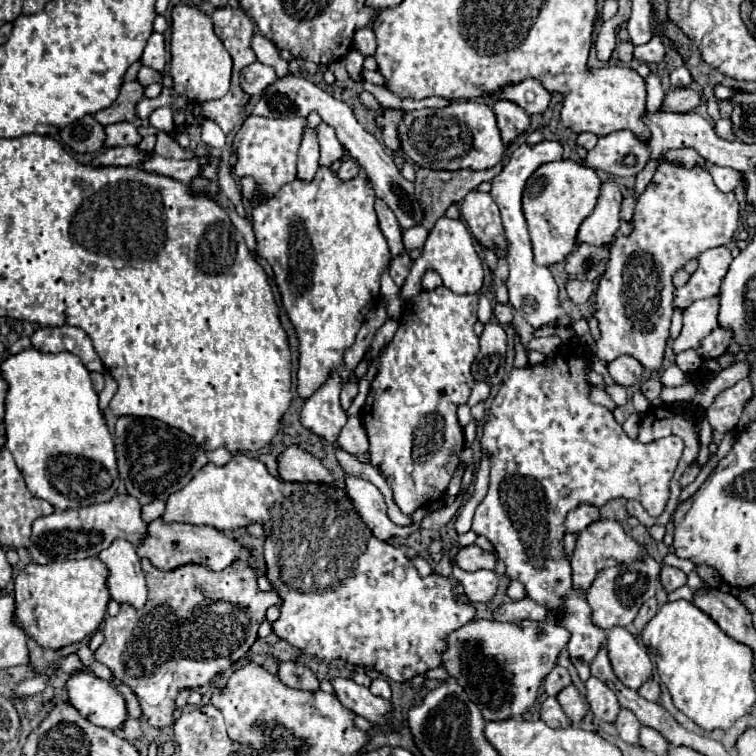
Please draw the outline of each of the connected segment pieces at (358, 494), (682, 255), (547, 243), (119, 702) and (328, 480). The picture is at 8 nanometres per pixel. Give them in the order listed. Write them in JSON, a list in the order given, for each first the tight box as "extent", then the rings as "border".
[{"extent":[345,474,419,540],"border":[[[345,474],[345,484],[357,514],[379,540],[387,540],[391,536],[409,536],[419,528],[419,526],[409,526],[409,528],[395,526],[387,518],[387,506],[381,492],[369,480]]]},{"extent":[595,162,739,370],"border":[[[661,162],[655,170],[653,180],[647,184],[645,192],[641,194],[635,216],[633,216],[633,232],[629,238],[617,236],[611,248],[609,268],[605,276],[599,280],[599,288],[595,292],[595,316],[599,320],[601,340],[597,340],[595,356],[603,366],[609,366],[617,356],[631,354],[637,358],[645,368],[659,370],[663,362],[663,352],[669,340],[669,326],[673,316],[673,282],[671,276],[679,270],[687,260],[697,258],[701,252],[727,244],[739,222],[739,204],[735,194],[723,194],[711,180],[709,172],[701,168],[687,170],[685,166]]]},{"extent":[523,160,601,266],"border":[[[575,160],[547,162],[531,174],[523,192],[523,212],[535,250],[535,262],[539,266],[563,262],[573,252],[577,244],[579,226],[595,208],[599,186],[601,180],[597,172]]]},{"extent":[67,672,129,732],"border":[[[93,672],[73,674],[67,682],[67,694],[81,716],[95,726],[115,732],[129,718],[125,698],[107,680],[93,676]]]},{"extent":[279,446,333,486],"border":[[[289,446],[279,458],[279,474],[285,482],[313,482],[333,486],[331,472],[317,460],[297,446]]]}]

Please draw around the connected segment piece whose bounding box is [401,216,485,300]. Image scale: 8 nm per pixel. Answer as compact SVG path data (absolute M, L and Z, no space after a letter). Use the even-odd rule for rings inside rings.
M441 216L435 222L435 226L433 226L433 230L431 230L431 234L429 234L429 238L427 238L427 242L423 246L421 258L413 262L411 274L407 276L407 282L401 288L401 296L405 300L409 300L417 292L421 292L421 276L429 268L437 270L441 274L441 278L443 278L445 288L449 288L455 294L477 294L481 290L483 276L485 276L483 264L481 264L481 258L477 254L473 236L471 236L469 228L461 220L453 220L453 218Z

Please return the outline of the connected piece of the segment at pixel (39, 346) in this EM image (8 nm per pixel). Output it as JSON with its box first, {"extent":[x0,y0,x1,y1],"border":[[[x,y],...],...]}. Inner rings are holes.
{"extent":[31,326,105,372],"border":[[[59,326],[59,328],[39,328],[31,336],[33,348],[45,354],[59,354],[59,352],[71,352],[75,354],[89,372],[105,372],[105,366],[101,358],[97,356],[91,338],[81,330],[73,326]]]}

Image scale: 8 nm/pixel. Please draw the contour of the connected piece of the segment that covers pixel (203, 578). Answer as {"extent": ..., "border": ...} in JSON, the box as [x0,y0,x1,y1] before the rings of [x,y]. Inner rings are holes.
{"extent":[95,560,281,728],"border":[[[143,560],[141,566],[149,586],[147,604],[141,610],[129,608],[129,604],[121,604],[121,612],[105,620],[105,640],[97,648],[95,658],[105,664],[115,674],[115,678],[131,686],[149,724],[163,728],[173,724],[177,692],[181,688],[197,688],[211,682],[213,676],[231,668],[239,658],[243,658],[255,642],[259,624],[265,620],[265,610],[269,606],[281,604],[281,598],[275,590],[259,590],[255,572],[247,564],[233,564],[233,568],[225,572],[209,572],[209,568],[195,564],[175,568],[173,572],[163,572],[153,568],[149,560]]]}

